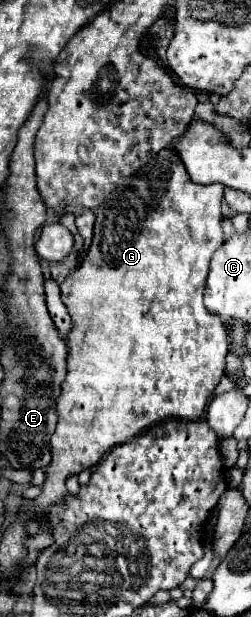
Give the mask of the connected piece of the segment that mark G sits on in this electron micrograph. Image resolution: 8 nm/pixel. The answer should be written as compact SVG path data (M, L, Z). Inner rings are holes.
M162 149L156 155L156 165L144 165L134 177L124 179L124 183L120 183L120 187L116 187L116 191L112 191L112 195L108 195L108 199L104 199L104 203L96 209L96 225L94 225L92 247L86 253L86 257L82 259L80 267L74 273L70 273L68 279L60 285L62 301L64 301L64 305L68 309L68 315L72 317L72 327L70 327L70 333L66 337L66 341L68 341L66 377L62 381L62 393L60 393L58 403L56 403L58 425L56 425L56 433L50 439L52 461L50 461L50 465L46 469L46 481L42 485L42 493L40 493L40 497L34 499L34 513L36 513L36 521L40 523L40 531L36 535L28 535L28 539L24 543L26 549L28 549L28 555L20 563L18 577L22 577L30 567L36 565L36 559L38 559L40 551L44 551L46 547L50 547L54 543L52 525L50 525L48 515L50 515L52 505L64 503L64 499L68 495L68 489L66 489L66 479L68 477L80 475L84 469L90 469L112 447L116 447L120 443L126 443L134 435L140 435L148 427L154 427L158 421L164 421L164 419L200 419L202 417L202 413L204 413L216 385L220 383L220 379L224 375L226 355L228 355L226 329L220 323L220 317L208 315L208 309L204 307L204 285L206 285L206 277L208 277L208 269L210 269L210 259L212 259L214 251L224 243L222 219L220 219L222 195L224 195L222 185L216 185L216 183L214 185L196 185L196 183L192 183L188 173L184 171L184 165L178 159L176 151L174 149Z

